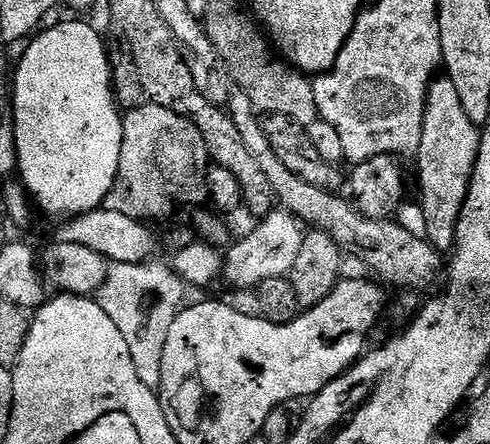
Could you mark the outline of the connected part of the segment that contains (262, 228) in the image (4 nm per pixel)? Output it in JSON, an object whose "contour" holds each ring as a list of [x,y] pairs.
{"contour":[[[274,210],[256,224],[259,225],[245,238],[228,247],[229,252],[223,258],[224,280],[241,290],[254,289],[269,278],[286,277],[298,257],[305,233],[297,217],[284,210]]]}

